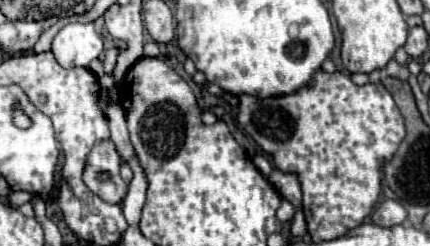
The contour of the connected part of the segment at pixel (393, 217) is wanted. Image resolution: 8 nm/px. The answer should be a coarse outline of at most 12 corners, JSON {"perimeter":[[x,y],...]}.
{"perimeter":[[383,200],[371,214],[377,226],[397,226],[407,220],[397,200]]}

